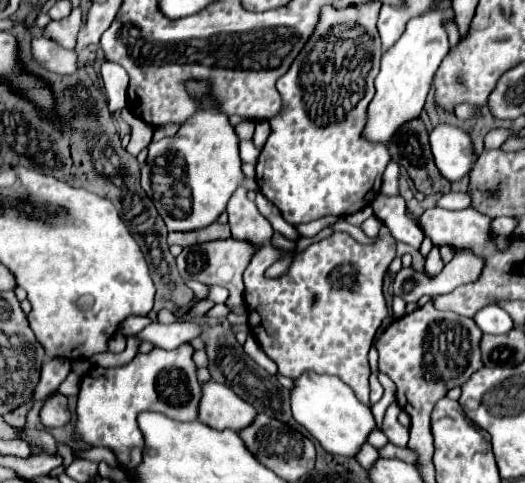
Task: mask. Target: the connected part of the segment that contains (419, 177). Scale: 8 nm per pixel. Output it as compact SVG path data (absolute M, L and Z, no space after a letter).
M419 117L401 125L387 147L391 159L407 169L417 191L425 195L449 191L449 181L445 181L441 173L437 173L429 149L429 133Z

